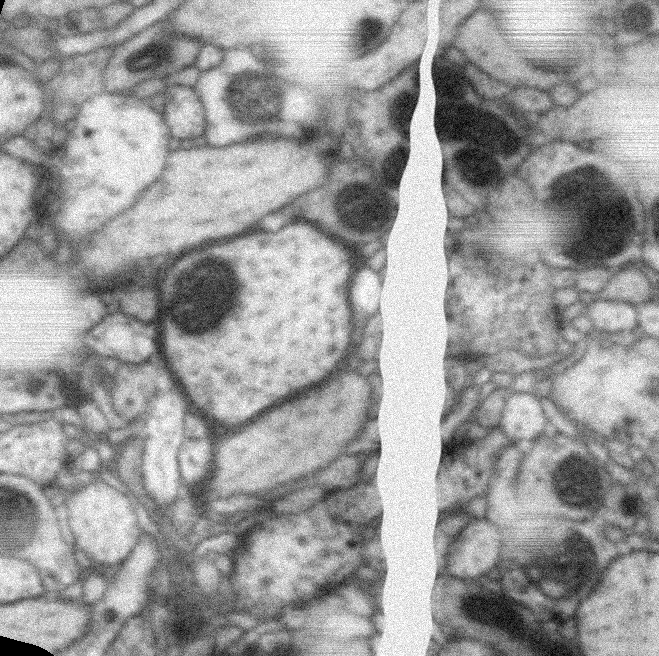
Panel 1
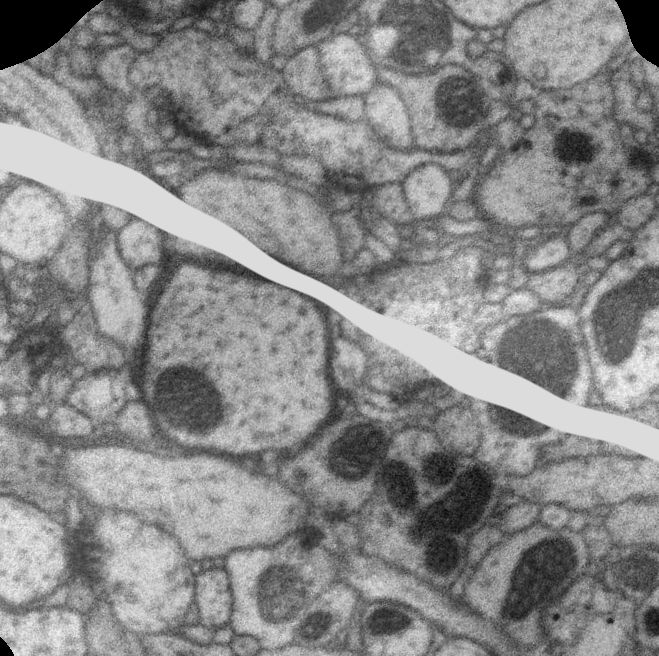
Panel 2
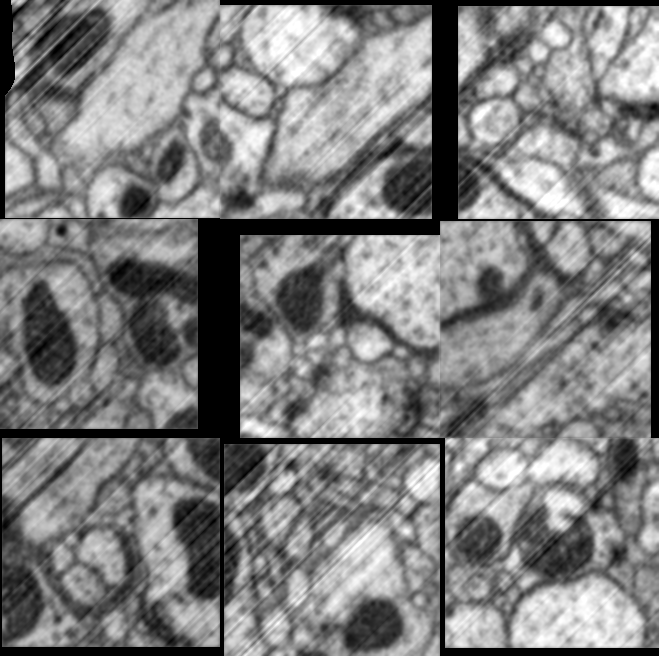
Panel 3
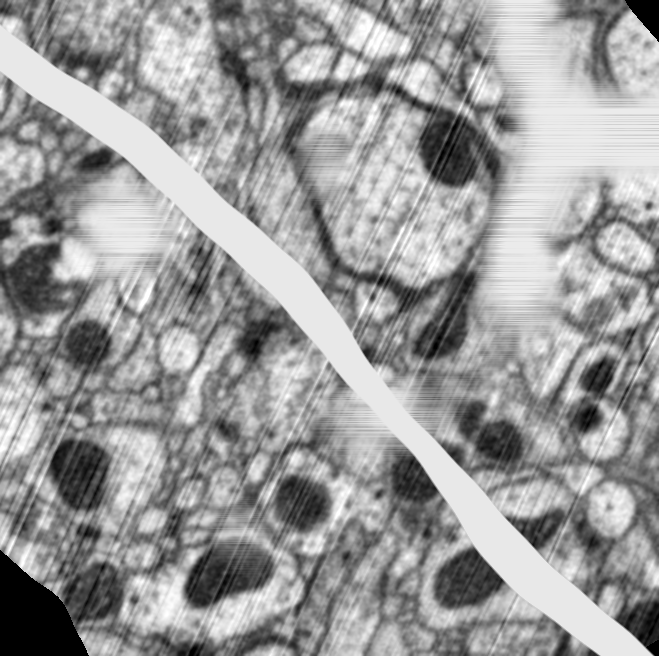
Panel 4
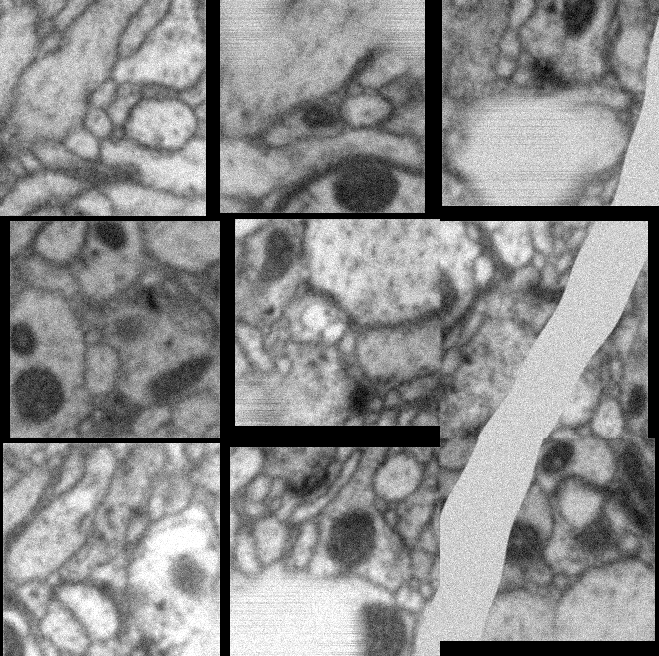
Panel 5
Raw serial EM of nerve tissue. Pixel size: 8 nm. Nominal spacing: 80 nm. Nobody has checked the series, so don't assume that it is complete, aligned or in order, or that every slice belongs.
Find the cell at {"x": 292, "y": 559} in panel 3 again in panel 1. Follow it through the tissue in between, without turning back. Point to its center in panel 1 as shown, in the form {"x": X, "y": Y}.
{"x": 612, "y": 318}

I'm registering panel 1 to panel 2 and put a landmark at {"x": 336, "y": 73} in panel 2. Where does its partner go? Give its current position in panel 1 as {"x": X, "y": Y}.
{"x": 464, "y": 540}

